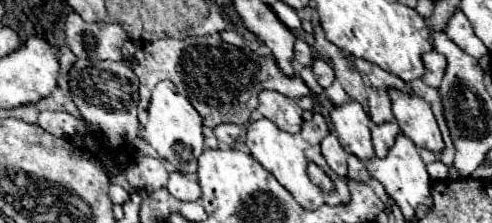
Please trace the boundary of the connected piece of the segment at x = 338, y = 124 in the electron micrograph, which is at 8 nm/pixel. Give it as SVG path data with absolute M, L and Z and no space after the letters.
M348 101L334 107L330 111L330 121L346 153L356 155L360 161L368 161L376 155L370 141L370 117L364 113L360 103Z

